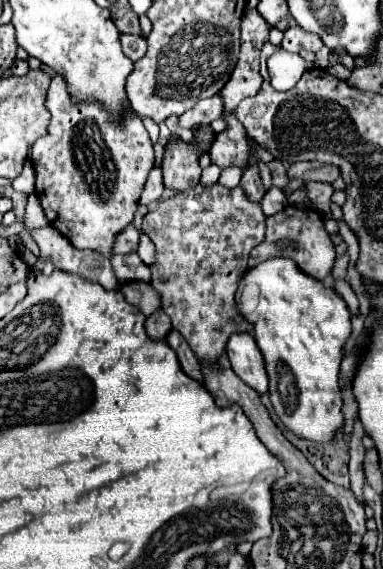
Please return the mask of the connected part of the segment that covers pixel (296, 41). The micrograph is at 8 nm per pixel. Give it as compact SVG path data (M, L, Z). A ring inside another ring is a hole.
M292 25L286 33L284 33L284 41L282 41L282 49L290 51L290 53L298 53L302 47L308 51L318 51L324 43L320 41L320 37L316 37L314 33L308 33L304 29L300 29L298 25Z

